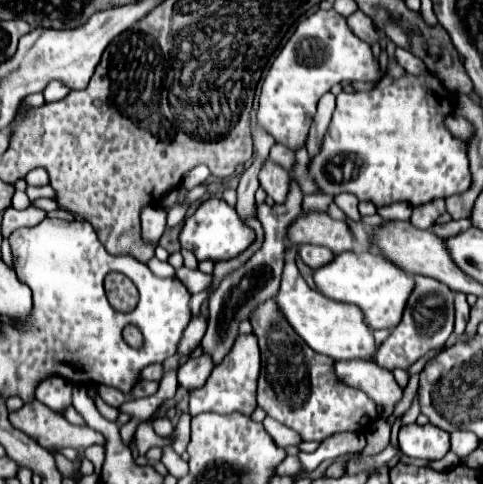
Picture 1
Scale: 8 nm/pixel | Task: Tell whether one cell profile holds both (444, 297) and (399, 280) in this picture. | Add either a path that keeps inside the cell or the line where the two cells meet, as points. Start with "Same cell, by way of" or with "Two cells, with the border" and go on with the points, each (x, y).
Two cells, with the border (390, 331), (402, 319), (406, 302), (415, 286), (413, 275)

